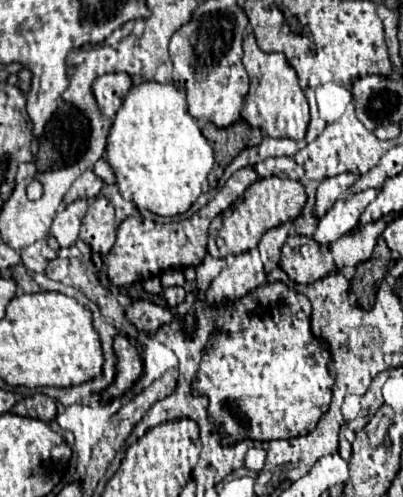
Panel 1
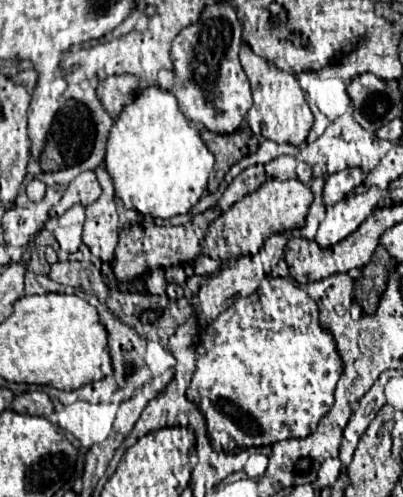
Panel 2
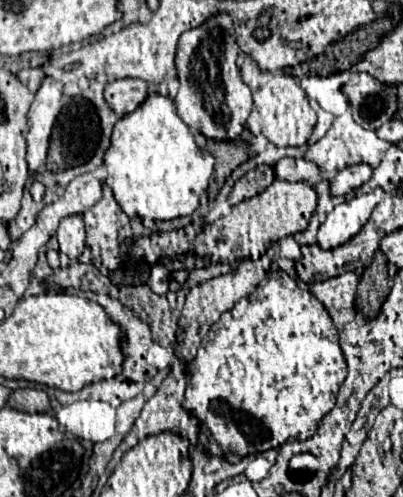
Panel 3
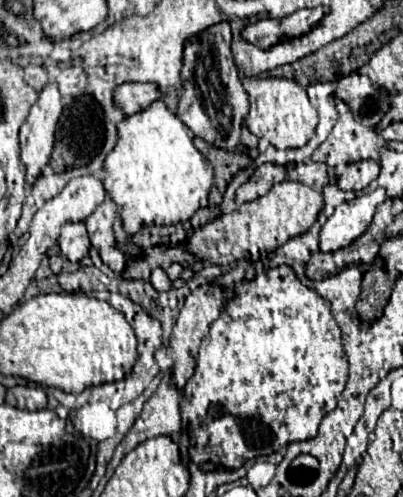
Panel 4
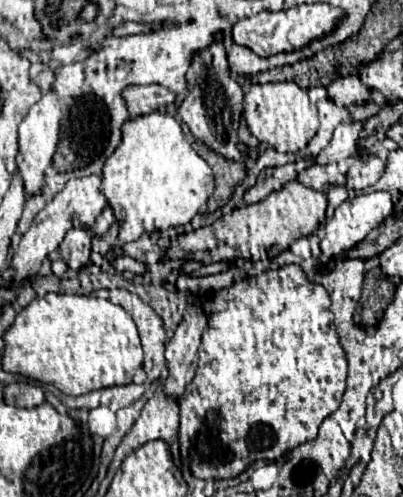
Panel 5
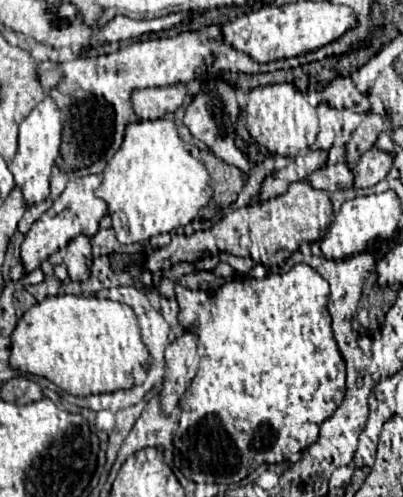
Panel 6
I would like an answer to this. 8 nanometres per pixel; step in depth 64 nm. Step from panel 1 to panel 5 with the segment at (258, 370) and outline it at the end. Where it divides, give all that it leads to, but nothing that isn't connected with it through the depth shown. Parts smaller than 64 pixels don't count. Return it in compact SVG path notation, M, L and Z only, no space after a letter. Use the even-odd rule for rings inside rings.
M296 264L238 280L228 288L204 296L204 304L208 304L212 316L208 316L208 328L198 350L198 370L182 398L178 398L180 460L200 480L230 480L256 460L276 462L292 452L292 448L316 438L318 426L340 406L344 396L346 356L332 324L334 318L326 288L310 282Z

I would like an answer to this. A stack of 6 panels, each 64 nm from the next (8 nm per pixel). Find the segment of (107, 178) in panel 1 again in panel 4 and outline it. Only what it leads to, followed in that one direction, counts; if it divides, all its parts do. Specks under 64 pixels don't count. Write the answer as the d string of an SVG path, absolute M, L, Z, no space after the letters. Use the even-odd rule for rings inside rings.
M106 198L96 208L96 212L92 216L88 216L88 220L86 220L90 242L100 252L102 260L104 260L104 254L110 254L112 248L116 248L114 234L112 234L114 220L116 220L116 204L110 198Z

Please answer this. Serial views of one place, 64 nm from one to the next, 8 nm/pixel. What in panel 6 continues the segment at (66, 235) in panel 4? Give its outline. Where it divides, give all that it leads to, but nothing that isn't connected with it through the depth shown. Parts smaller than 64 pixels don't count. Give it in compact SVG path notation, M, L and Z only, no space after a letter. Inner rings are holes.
M78 236L68 244L66 256L64 256L64 266L68 268L68 276L74 282L84 282L90 278L92 250L90 250L88 236Z

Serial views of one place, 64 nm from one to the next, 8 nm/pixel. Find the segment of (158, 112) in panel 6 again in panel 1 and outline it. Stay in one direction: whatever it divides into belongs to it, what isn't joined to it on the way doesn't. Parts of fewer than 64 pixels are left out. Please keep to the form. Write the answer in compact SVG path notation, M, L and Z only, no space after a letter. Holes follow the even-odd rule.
M124 72L104 74L96 78L96 82L92 84L92 90L104 116L108 118L116 116L120 104L124 102L124 96L128 94L128 88L132 88L132 78Z

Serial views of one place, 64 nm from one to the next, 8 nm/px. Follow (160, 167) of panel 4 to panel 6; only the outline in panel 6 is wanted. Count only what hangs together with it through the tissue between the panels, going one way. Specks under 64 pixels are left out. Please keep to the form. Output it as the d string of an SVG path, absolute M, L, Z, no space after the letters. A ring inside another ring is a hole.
M160 118L148 122L134 122L126 126L122 148L106 164L102 184L96 190L96 196L100 196L108 204L108 216L114 222L116 238L122 244L136 244L150 240L156 234L172 232L196 220L198 212L212 200L212 186L204 164L192 158L192 154L182 146L182 140L176 132L176 124L172 120Z

